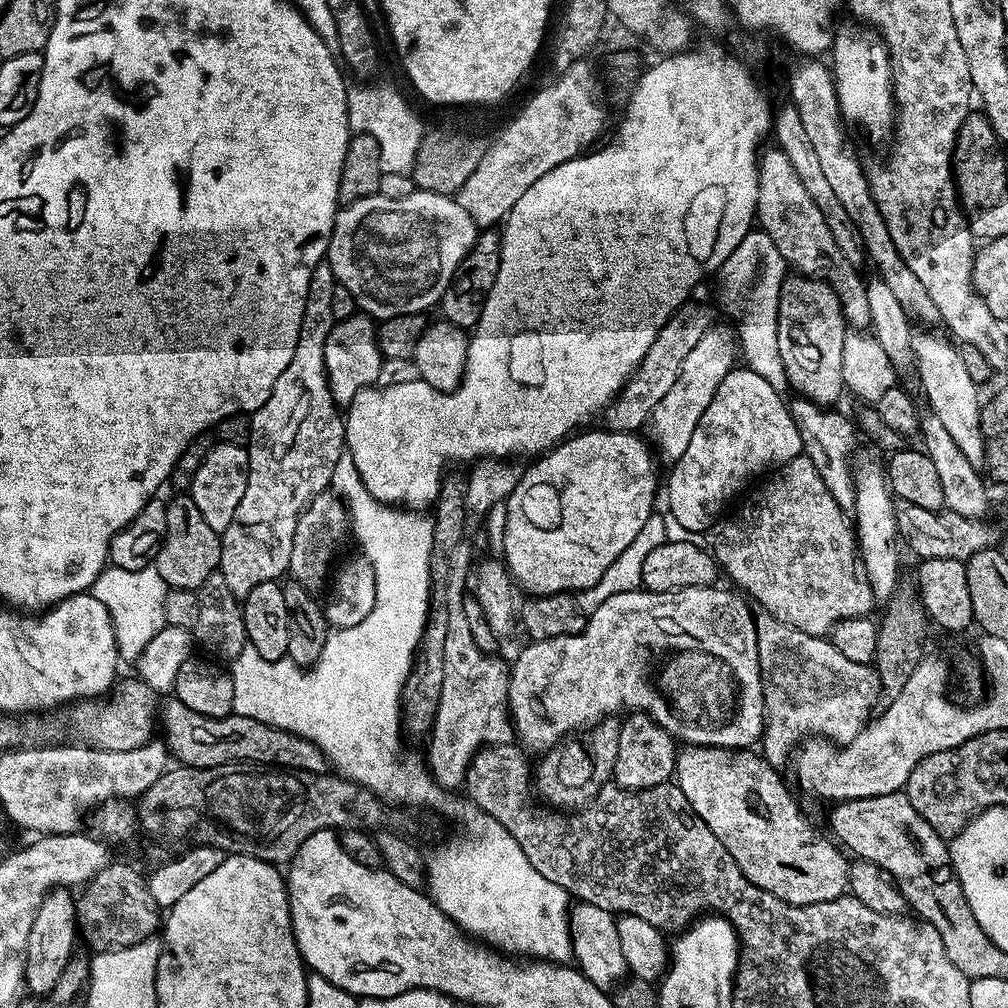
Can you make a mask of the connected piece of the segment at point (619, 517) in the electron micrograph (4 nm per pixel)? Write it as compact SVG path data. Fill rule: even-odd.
M592 430L561 440L555 448L533 459L507 498L509 513L502 556L513 581L523 591L525 588L529 597L555 592L579 594L594 586L594 582L610 570L610 562L634 542L642 526L654 515L658 460L649 441L635 432L588 431Z

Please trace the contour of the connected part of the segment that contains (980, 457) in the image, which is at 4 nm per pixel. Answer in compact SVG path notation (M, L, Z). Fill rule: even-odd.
M932 330L917 331L912 337L914 353L914 372L920 375L920 384L924 387L924 396L928 399L927 407L942 418L947 433L954 438L954 443L966 454L974 465L984 464L984 439L980 425L982 395L972 381L972 372L966 361L960 357L961 349L951 339L943 340L935 336Z

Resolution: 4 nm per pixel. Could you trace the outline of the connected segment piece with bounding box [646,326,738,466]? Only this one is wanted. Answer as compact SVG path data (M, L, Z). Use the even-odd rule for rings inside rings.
M713 326L703 334L695 348L682 362L677 381L654 406L646 423L651 447L663 463L665 460L665 465L676 464L682 458L682 454L686 454L686 446L690 446L690 438L694 434L694 426L698 426L698 418L706 414L706 406L710 406L714 394L718 394L718 386L722 386L722 378L726 378L726 374L730 374L737 364L737 333L733 329L731 332L730 329L719 328L719 326Z

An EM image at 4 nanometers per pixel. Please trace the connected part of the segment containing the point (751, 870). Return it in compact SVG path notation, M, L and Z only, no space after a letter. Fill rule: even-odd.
M688 746L676 757L674 782L682 794L686 794L688 807L702 818L702 822L706 822L706 826L710 826L710 830L714 830L714 838L730 850L730 858L738 862L742 874L746 874L754 886L774 894L774 898L782 898L782 902L787 904L830 902L845 895L849 891L849 857L827 835L816 836L807 818L800 813L795 798L780 781L779 774L764 760L763 755L752 750L731 752L726 748Z

